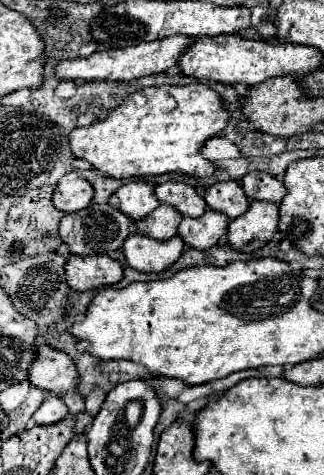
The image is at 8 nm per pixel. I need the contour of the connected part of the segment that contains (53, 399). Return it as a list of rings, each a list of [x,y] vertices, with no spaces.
[[[50,395],[50,397],[40,405],[40,409],[36,409],[36,413],[34,413],[32,417],[34,417],[34,421],[36,421],[38,425],[52,425],[52,423],[60,421],[66,413],[68,413],[68,407],[62,403],[62,399],[56,397],[56,395]]]

